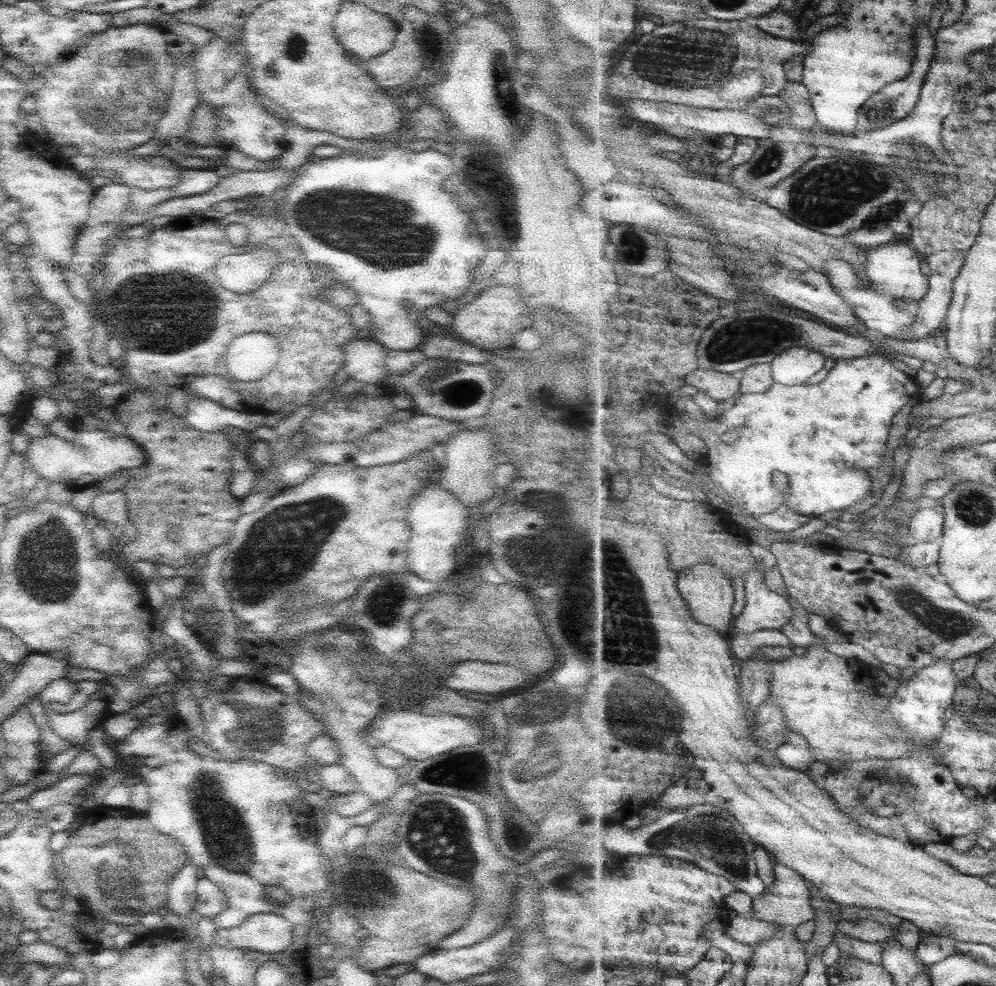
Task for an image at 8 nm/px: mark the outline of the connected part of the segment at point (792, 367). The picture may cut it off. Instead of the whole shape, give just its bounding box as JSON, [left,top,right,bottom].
[772,348,827,386]

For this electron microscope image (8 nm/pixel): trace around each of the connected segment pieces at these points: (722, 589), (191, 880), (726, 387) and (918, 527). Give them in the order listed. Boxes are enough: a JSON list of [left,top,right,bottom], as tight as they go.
[[679,561,736,632],[168,860,198,921],[683,369,741,401],[910,506,946,543]]

